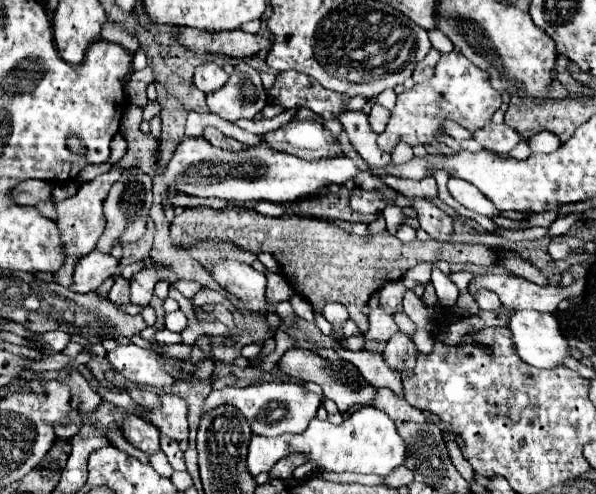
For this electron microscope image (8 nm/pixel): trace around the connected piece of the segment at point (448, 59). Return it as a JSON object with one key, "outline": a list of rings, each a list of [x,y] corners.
{"outline":[[[460,52],[442,54],[430,80],[414,84],[412,90],[404,90],[402,94],[398,94],[390,122],[386,130],[378,136],[378,146],[386,152],[392,152],[400,140],[406,142],[408,146],[414,144],[428,146],[434,140],[436,132],[440,132],[440,124],[446,118],[458,122],[466,130],[488,126],[492,122],[492,114],[500,108],[500,104],[502,96],[498,90],[492,88],[490,76],[486,76],[486,72],[478,70]]]}

